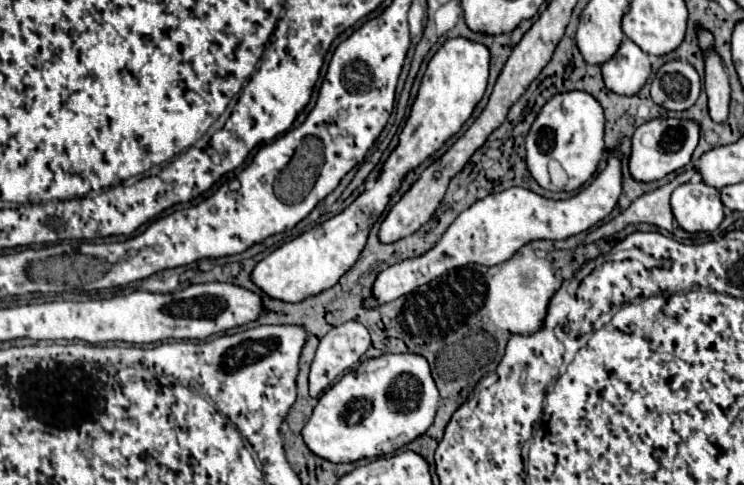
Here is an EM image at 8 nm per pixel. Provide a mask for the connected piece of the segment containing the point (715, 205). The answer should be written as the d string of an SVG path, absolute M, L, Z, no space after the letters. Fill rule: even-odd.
M704 181L682 183L672 193L672 213L688 233L714 231L724 219L720 191Z

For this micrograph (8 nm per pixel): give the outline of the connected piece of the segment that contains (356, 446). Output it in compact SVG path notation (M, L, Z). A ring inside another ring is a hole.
M390 353L380 355L376 359L364 359L356 371L346 373L336 385L324 391L324 395L318 399L318 405L314 407L312 417L302 429L302 437L314 455L328 459L332 463L352 463L364 457L380 457L398 451L412 439L426 433L426 429L434 421L438 401L440 401L438 387L432 379L430 365L422 355Z

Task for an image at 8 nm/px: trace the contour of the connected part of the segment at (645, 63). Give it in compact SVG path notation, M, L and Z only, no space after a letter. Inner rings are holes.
M624 37L614 57L602 65L602 75L614 93L634 95L650 77L650 59L634 41Z

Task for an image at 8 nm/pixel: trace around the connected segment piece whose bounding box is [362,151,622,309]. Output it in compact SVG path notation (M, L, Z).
M614 151L608 157L606 169L600 171L586 189L582 189L578 195L570 199L550 201L524 187L512 187L502 193L488 195L476 201L466 211L462 211L430 251L414 259L404 259L380 271L372 285L372 293L366 299L362 299L362 307L376 309L384 303L390 303L402 295L416 291L420 285L426 285L444 275L446 271L462 267L466 263L482 263L482 265L504 263L522 245L534 239L566 239L578 235L596 225L598 221L602 221L606 215L610 215L618 203L620 193L622 193L622 159L620 153Z

